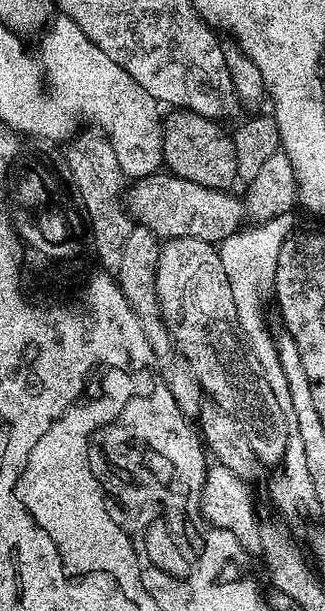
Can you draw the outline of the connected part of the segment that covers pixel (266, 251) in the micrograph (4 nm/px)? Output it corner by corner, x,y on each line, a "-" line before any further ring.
294,212
278,214
275,218
249,225
250,228
246,226
239,229
222,240
218,246
221,265
224,267
224,274
228,277
232,298
236,304
239,327
243,335
250,341
265,377
272,382
281,382
284,378
284,370
280,366
277,341
264,324
264,298
266,296
268,298
273,291
280,247
297,229
295,218

